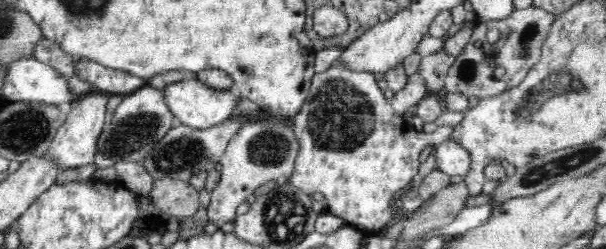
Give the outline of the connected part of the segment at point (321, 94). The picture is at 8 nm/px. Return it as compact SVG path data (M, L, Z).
M344 69L343 71L325 71L314 73L311 79L311 85L309 89L308 97L306 98L306 103L302 105L300 113L294 117L292 120L293 131L298 138L298 144L300 144L300 153L296 157L296 169L294 169L294 174L291 177L292 184L300 189L301 193L321 193L328 200L328 206L325 211L334 214L336 217L344 220L346 224L353 225L354 227L359 227L364 229L366 232L370 233L380 233L380 231L389 224L392 219L390 214L391 201L394 199L394 195L401 190L404 190L418 175L420 161L426 156L427 152L433 147L446 142L449 136L453 133L453 127L447 127L442 125L438 127L433 133L423 133L418 132L413 129L413 127L405 121L404 115L400 115L398 111L394 110L394 106L390 104L390 101L384 96L384 92L378 86L378 80L374 77L373 73L368 73L364 71L349 71L349 69Z

